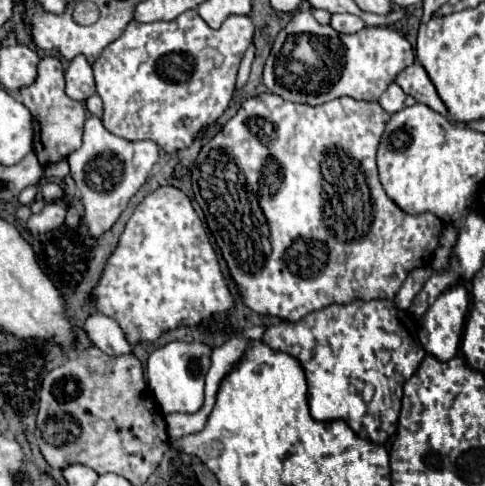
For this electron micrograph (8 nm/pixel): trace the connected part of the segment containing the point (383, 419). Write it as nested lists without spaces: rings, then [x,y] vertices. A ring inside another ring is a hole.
[[[356,299],[348,305],[330,305],[308,313],[296,323],[270,325],[262,341],[274,351],[300,359],[308,379],[310,413],[316,421],[344,419],[356,435],[380,445],[396,431],[404,379],[416,371],[426,355],[418,341],[416,319],[396,309],[388,299]],[[366,383],[376,387],[368,403],[362,399]]]

